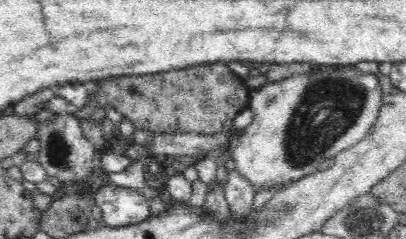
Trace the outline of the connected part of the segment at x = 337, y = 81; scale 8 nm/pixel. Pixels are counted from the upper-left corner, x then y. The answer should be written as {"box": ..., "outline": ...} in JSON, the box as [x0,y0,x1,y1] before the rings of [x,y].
{"box":[230,65,385,194],"outline":[[[318,65],[317,68],[313,68],[313,70],[307,74],[293,75],[277,82],[270,82],[259,88],[250,89],[249,107],[254,114],[252,122],[241,130],[242,133],[239,138],[237,138],[237,142],[230,147],[232,158],[235,161],[235,170],[239,170],[242,176],[245,176],[245,178],[251,181],[251,185],[253,185],[253,189],[255,189],[255,194],[263,190],[263,188],[273,188],[274,184],[280,182],[284,183],[280,189],[283,190],[289,183],[293,183],[305,176],[309,176],[309,174],[317,172],[319,165],[324,162],[324,160],[327,160],[327,158],[334,158],[339,152],[347,150],[347,148],[351,148],[354,144],[363,140],[371,128],[373,128],[375,120],[377,120],[384,95],[385,94],[381,91],[381,84],[379,83],[377,74],[365,74],[359,71],[357,67],[350,65],[336,65],[336,67],[335,65]]]}

